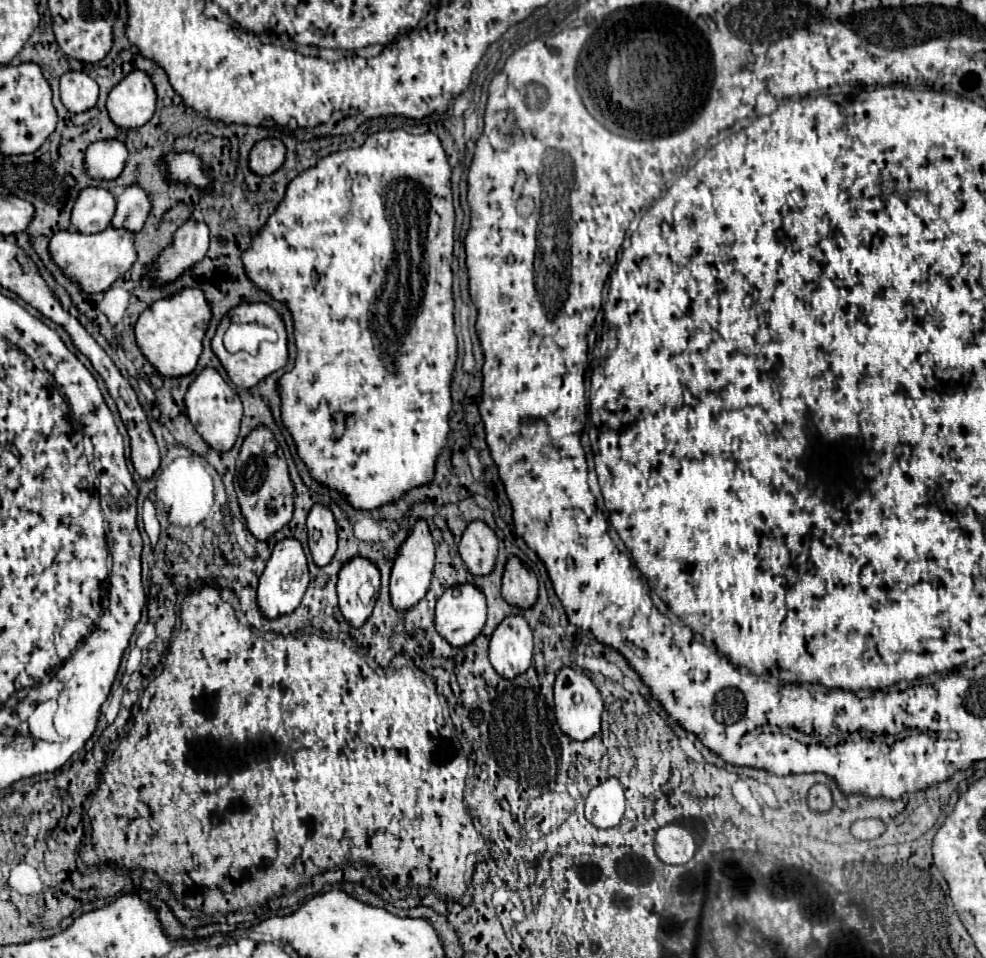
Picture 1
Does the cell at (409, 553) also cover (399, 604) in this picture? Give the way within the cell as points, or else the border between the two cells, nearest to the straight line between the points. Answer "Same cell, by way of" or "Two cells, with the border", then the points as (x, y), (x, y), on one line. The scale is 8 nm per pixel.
Same cell, by way of (411, 579)

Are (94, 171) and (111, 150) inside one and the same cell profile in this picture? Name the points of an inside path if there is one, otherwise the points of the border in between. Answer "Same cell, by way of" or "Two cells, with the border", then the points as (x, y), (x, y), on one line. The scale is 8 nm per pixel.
Same cell, by way of (103, 162)

